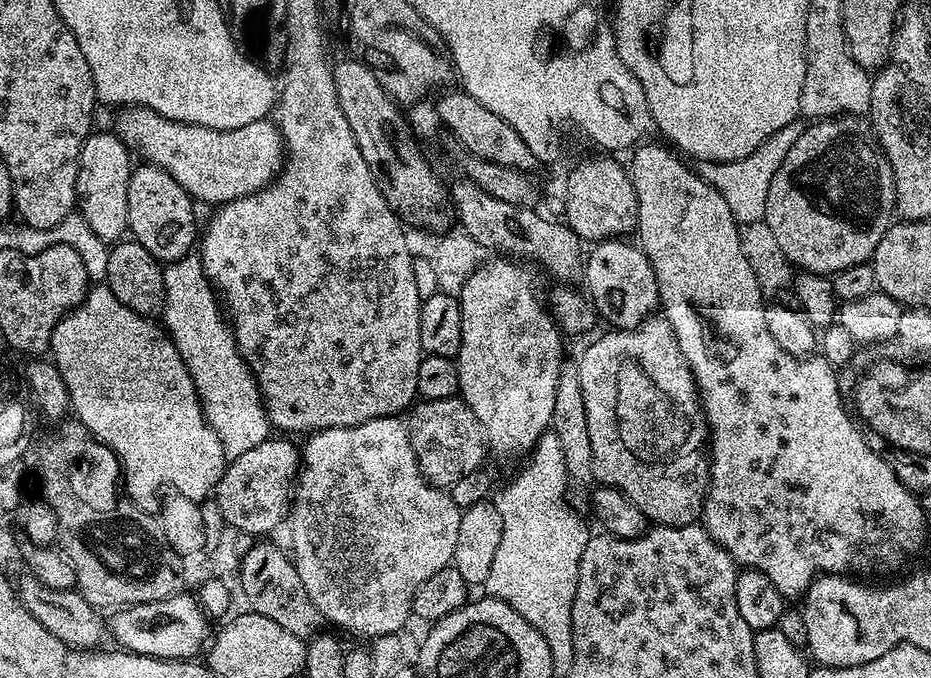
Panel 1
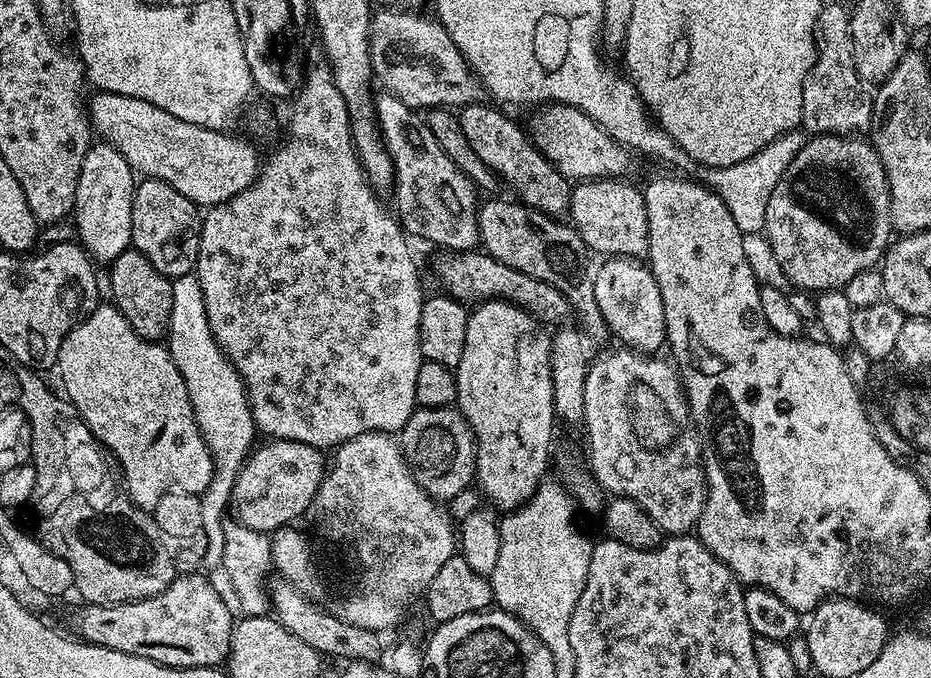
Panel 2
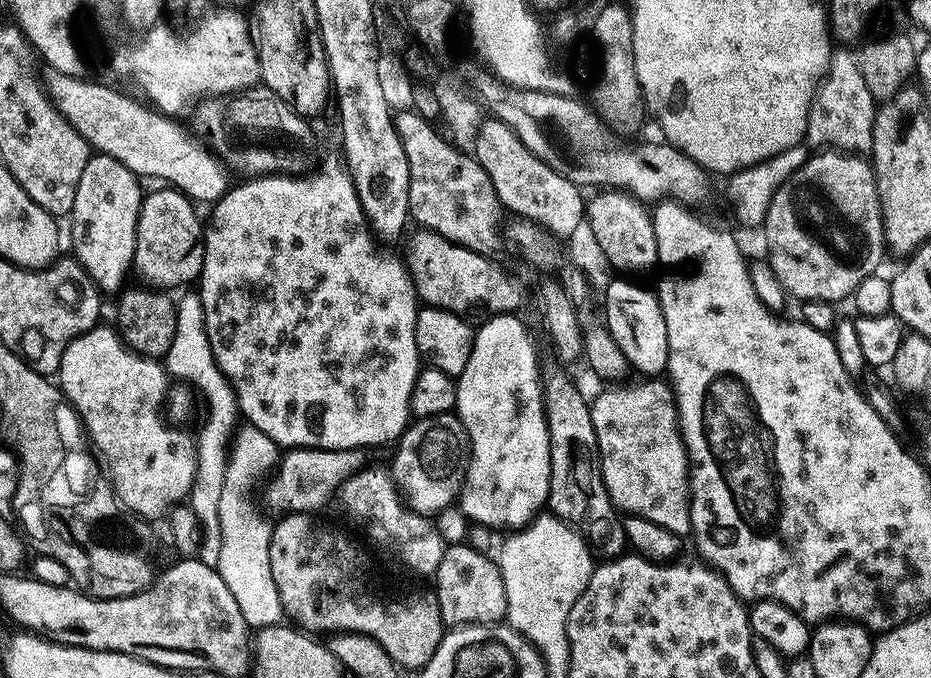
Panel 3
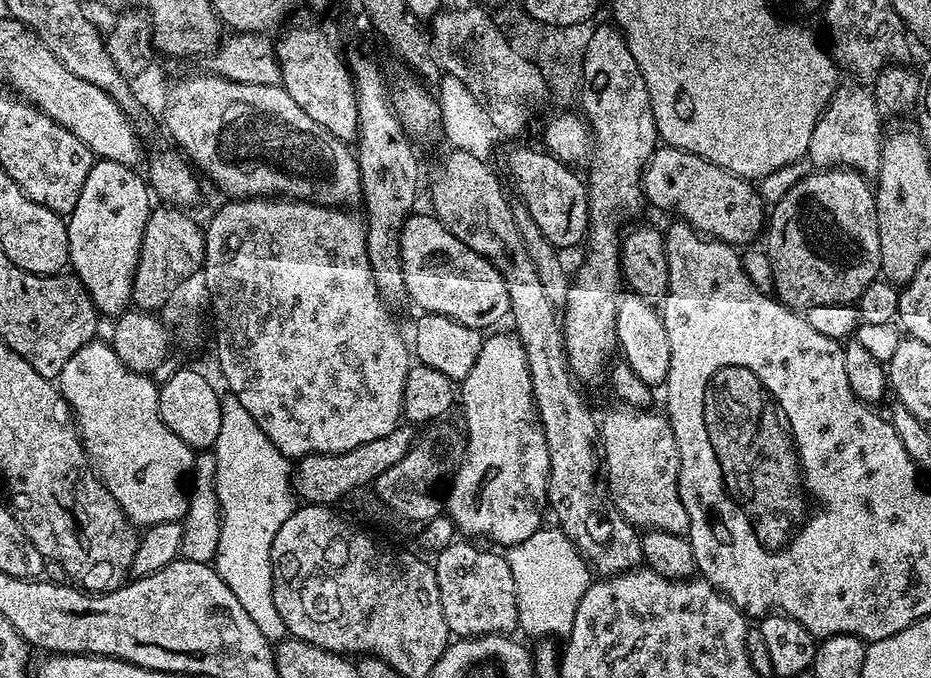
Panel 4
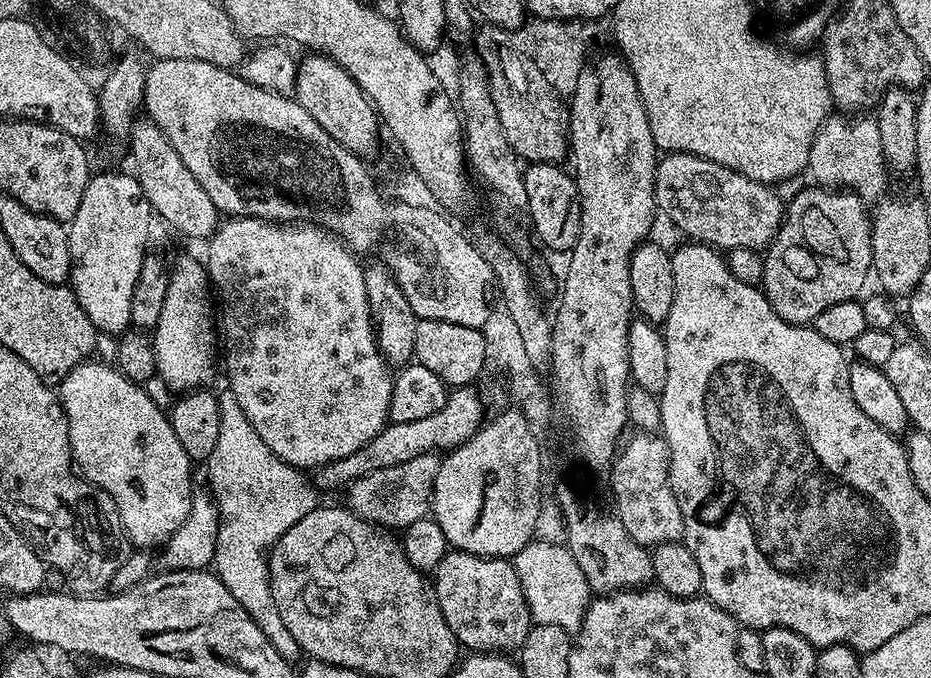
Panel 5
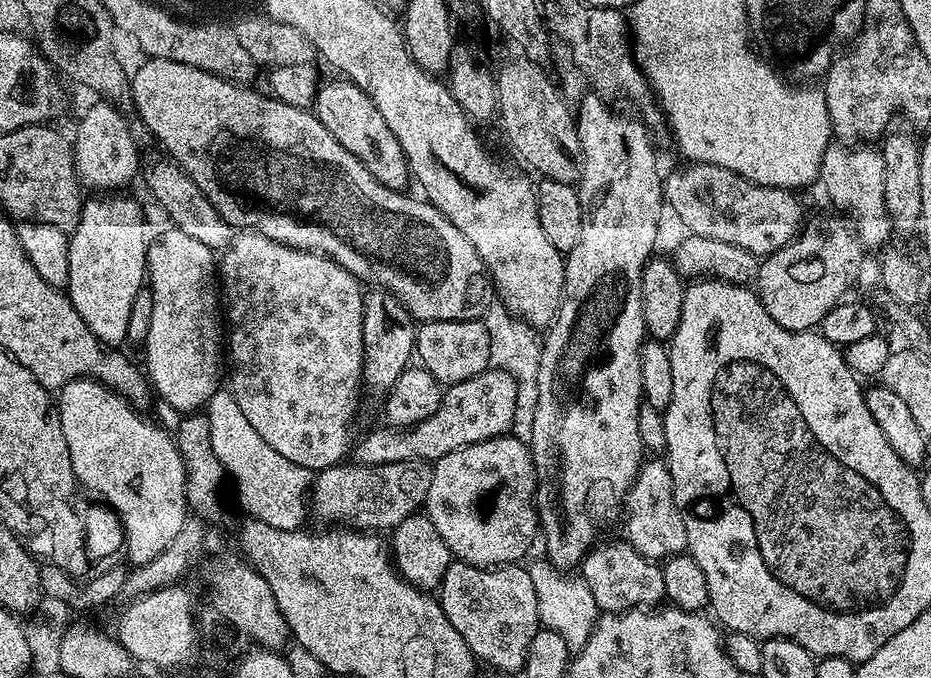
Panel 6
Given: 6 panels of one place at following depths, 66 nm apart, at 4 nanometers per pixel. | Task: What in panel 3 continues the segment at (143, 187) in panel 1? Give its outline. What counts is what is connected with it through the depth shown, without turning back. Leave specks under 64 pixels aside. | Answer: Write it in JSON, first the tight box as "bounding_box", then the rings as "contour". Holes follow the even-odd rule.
{"bounding_box":[132,186,204,290],"contour":[[[160,186],[158,190],[145,193],[139,208],[132,267],[145,285],[173,290],[199,279],[204,261],[204,226],[195,208],[193,201],[171,186]]]}

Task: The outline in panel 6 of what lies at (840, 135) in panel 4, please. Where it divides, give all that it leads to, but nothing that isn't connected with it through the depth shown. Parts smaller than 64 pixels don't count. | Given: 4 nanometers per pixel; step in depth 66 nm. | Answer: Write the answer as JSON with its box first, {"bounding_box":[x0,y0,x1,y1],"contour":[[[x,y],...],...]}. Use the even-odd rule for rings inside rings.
{"bounding_box":[819,142,890,249],"contour":[[[832,142],[824,151],[820,163],[819,183],[824,183],[828,196],[844,208],[843,215],[850,221],[854,235],[865,249],[885,247],[890,233],[890,221],[884,212],[884,191],[882,190],[882,174],[884,163],[879,147],[867,148],[867,143]],[[840,143],[840,144],[836,144]],[[848,216],[849,217],[848,217]],[[852,219],[852,220],[851,220]]]}

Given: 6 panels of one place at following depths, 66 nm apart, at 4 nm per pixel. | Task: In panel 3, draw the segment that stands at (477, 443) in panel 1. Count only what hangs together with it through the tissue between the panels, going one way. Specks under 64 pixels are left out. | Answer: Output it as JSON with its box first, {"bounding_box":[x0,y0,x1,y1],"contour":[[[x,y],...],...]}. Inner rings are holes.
{"bounding_box":[390,412,468,518],"contour":[[[443,412],[437,416],[422,416],[413,419],[410,430],[405,431],[395,445],[396,457],[390,463],[392,481],[404,497],[408,507],[429,518],[435,517],[444,507],[450,507],[460,495],[464,481],[464,469],[468,466],[468,431],[462,426],[460,417],[452,412]]]}

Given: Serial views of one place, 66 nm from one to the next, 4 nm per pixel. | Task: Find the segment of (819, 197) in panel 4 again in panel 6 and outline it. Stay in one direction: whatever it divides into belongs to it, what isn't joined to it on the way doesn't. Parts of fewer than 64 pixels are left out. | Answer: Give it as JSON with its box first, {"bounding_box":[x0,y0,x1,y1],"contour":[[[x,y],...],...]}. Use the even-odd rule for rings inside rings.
{"bounding_box":[754,216,862,330],"contour":[[[820,216],[809,224],[807,221],[790,243],[759,261],[754,291],[762,306],[766,306],[766,314],[786,330],[815,329],[820,319],[845,299],[847,292],[844,291],[856,272],[856,259],[862,253],[862,245],[853,229],[837,216]]]}

